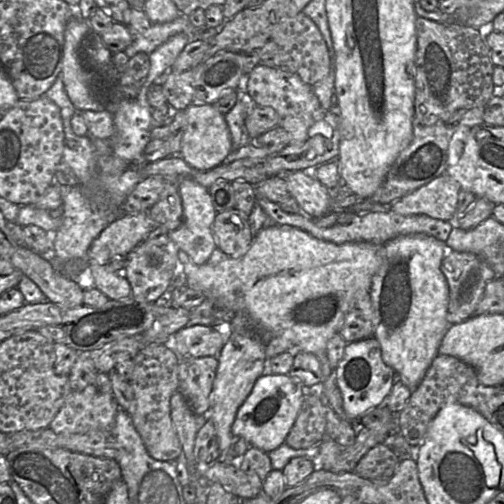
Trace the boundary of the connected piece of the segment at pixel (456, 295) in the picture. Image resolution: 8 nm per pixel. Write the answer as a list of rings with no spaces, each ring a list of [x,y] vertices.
[[[448,251],[441,270],[449,288],[447,321],[458,324],[475,313],[485,287],[495,279],[493,269],[480,257],[470,252]]]

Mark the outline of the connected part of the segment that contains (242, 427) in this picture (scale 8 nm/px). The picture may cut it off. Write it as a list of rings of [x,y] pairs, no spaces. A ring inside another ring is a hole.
[[[265,361],[265,370],[263,372],[263,375],[261,375],[257,381],[254,384],[254,387],[251,391],[251,393],[249,394],[249,396],[245,399],[245,401],[243,402],[243,404],[239,407],[235,420],[232,424],[232,434],[234,435],[235,438],[243,438],[245,439],[251,446],[259,448],[261,450],[263,450],[266,453],[271,452],[272,450],[277,449],[280,445],[282,445],[284,442],[286,442],[286,437],[288,435],[288,433],[290,432],[290,430],[292,429],[295,420],[298,416],[298,413],[300,411],[300,408],[302,406],[302,402],[303,402],[303,393],[302,393],[302,388],[303,388],[303,384],[301,384],[300,381],[298,381],[297,379],[294,379],[293,377],[291,377],[290,375],[285,375],[285,374],[273,374],[272,372],[270,372],[269,369],[266,368],[266,361]]]

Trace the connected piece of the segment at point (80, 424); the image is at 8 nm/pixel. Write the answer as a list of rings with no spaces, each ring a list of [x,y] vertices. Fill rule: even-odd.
[[[89,385],[82,391],[71,391],[49,428],[57,434],[84,434],[95,430],[112,432],[118,411],[113,395]]]

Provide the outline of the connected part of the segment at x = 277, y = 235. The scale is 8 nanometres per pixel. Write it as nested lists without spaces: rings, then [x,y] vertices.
[[[276,224],[268,228],[260,230],[253,238],[249,251],[242,257],[232,258],[221,253],[217,247],[213,256],[204,264],[197,265],[193,263],[186,253],[180,250],[177,251],[177,256],[180,258],[179,272],[186,280],[186,284],[194,290],[200,290],[204,293],[207,299],[212,300],[219,308],[227,310],[229,313],[235,315],[237,313],[245,313],[250,319],[257,324],[262,330],[271,335],[281,335],[291,342],[291,353],[307,352],[316,355],[321,363],[321,371],[323,374],[323,381],[331,375],[333,369],[331,368],[327,358],[327,343],[337,333],[344,322],[345,315],[353,306],[353,300],[357,292],[370,291],[373,276],[378,271],[383,261],[383,245],[373,244],[370,242],[349,242],[344,244],[335,244],[328,241],[323,241],[315,238],[308,232],[293,227],[290,225]]]

